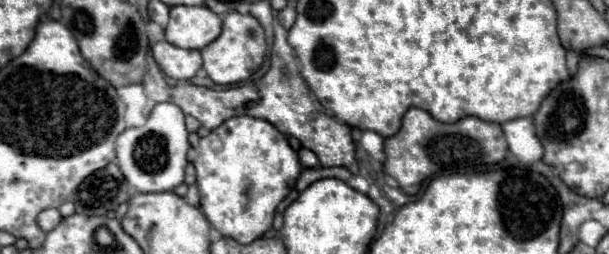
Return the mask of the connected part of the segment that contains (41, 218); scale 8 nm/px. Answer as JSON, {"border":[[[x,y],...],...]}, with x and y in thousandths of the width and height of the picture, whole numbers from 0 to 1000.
{"border":[[[72,823],[66,846],[62,846],[62,886],[72,917],[85,909],[85,894],[92,894],[92,878],[99,878],[102,846],[95,823]]]}

